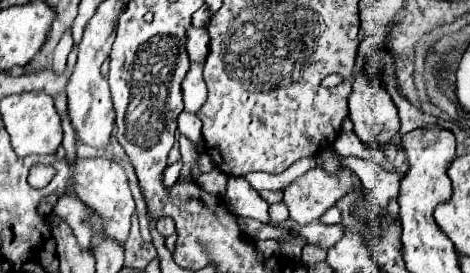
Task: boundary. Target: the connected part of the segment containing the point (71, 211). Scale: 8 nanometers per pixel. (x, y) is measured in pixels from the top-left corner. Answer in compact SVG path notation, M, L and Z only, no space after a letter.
M62 196L56 206L54 206L54 212L60 212L60 216L70 224L70 227L73 229L73 233L84 250L88 250L92 228L88 222L88 214L84 210L84 206L70 198L70 196Z

